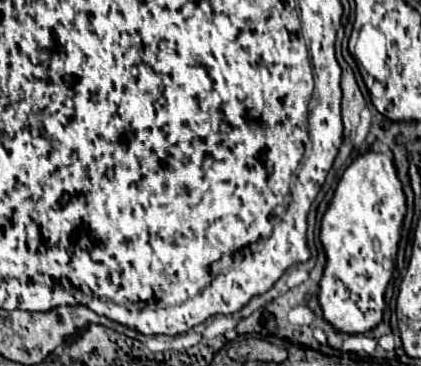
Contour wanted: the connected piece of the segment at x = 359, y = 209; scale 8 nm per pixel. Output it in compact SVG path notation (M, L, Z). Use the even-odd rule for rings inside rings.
M373 153L357 157L343 173L335 197L323 215L321 221L321 243L327 253L327 265L321 279L319 289L319 303L323 309L323 317L339 331L343 333L365 333L373 329L385 309L385 289L391 279L393 271L393 259L397 255L397 245L401 237L401 223L405 217L405 193L401 189L401 181L397 179L397 171L393 167L393 155L391 153Z

